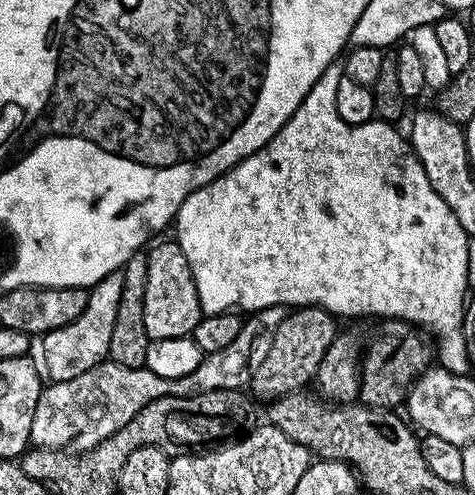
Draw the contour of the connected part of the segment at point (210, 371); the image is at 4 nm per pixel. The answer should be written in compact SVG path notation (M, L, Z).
M270 306L254 311L244 321L237 340L233 340L229 348L221 348L221 352L206 355L203 363L189 376L161 377L145 366L131 369L105 360L72 380L51 382L38 397L30 443L40 449L62 450L75 443L78 451L91 450L101 440L117 432L118 428L129 424L133 416L153 400L200 394L206 390L243 390L250 383L258 362L265 352L269 352L269 344L273 344L273 336L288 313L286 306Z

